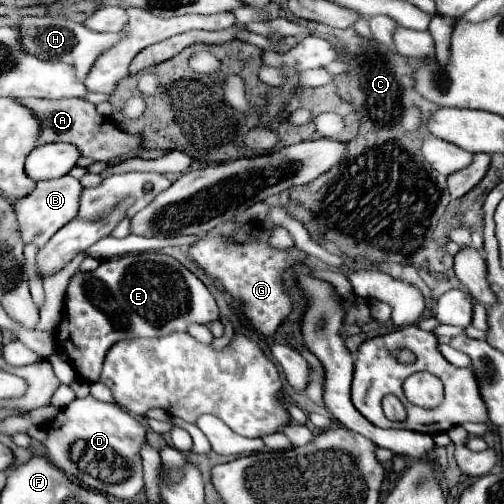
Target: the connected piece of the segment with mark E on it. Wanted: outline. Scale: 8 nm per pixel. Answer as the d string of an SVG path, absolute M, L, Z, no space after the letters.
M129 254L123 258L111 258L103 260L97 270L91 272L77 272L71 276L67 290L65 290L65 308L63 308L63 322L59 324L57 338L65 338L65 342L59 340L61 350L73 362L75 372L81 380L93 384L97 382L101 374L101 364L105 358L105 352L117 342L133 336L165 336L175 330L185 330L189 322L209 324L211 320L219 318L219 310L215 304L215 298L211 296L209 288L187 268L177 264L173 258L163 254Z

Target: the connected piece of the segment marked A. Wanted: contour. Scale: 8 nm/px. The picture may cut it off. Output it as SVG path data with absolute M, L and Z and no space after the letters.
M21 98L17 100L25 108L29 108L35 118L41 122L41 132L37 142L47 144L47 142L69 142L79 148L81 156L87 156L97 162L107 162L109 158L115 156L125 156L129 152L137 152L139 158L159 158L165 152L147 152L139 150L139 136L129 136L121 132L113 122L107 118L99 116L95 106L87 100L79 98L61 98L61 100L47 100L47 98Z

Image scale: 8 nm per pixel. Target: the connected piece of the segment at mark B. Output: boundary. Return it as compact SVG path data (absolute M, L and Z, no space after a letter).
M65 174L55 180L41 180L41 182L37 182L33 192L29 192L23 198L13 200L13 212L17 214L23 242L35 244L37 248L41 248L61 226L65 226L69 220L73 220L77 216L81 188L83 186L79 184L77 178L71 178L69 174Z

